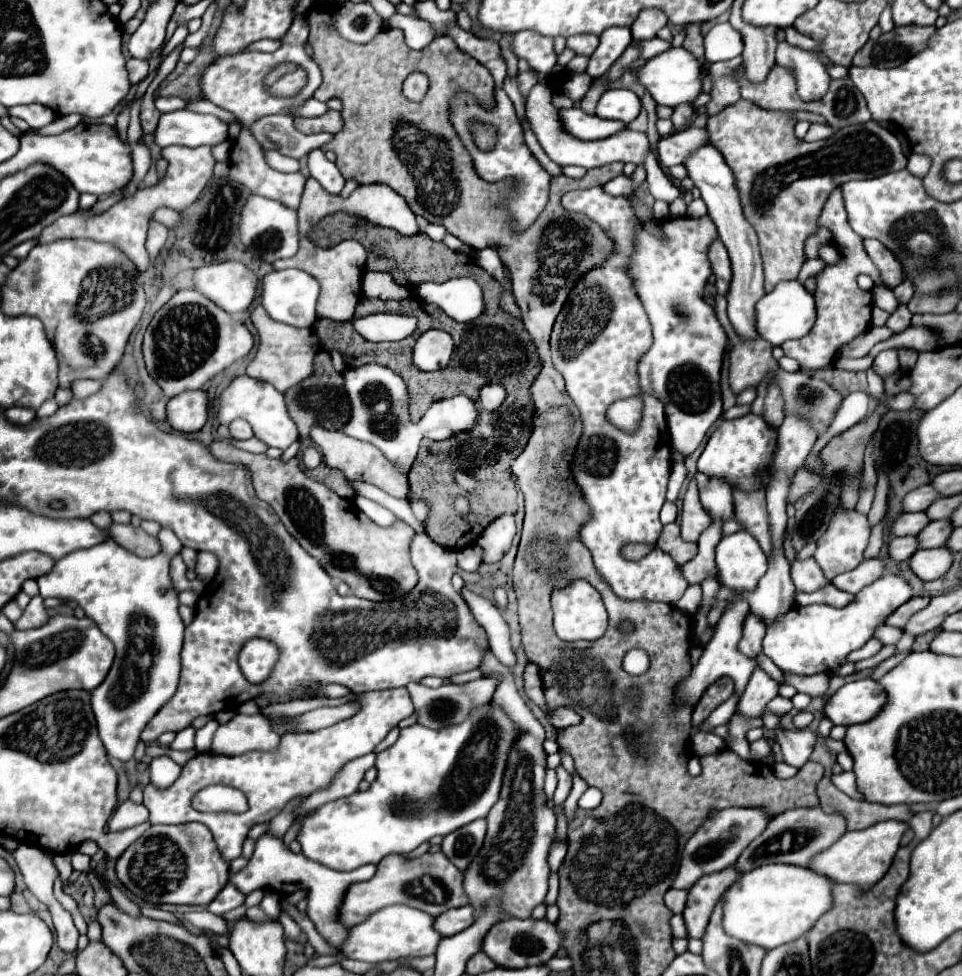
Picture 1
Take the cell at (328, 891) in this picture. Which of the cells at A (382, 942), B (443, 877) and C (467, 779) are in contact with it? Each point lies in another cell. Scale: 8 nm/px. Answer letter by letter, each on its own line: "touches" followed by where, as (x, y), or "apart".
A: touches (345, 937)
B: touches (345, 895)
C: touches (331, 867)

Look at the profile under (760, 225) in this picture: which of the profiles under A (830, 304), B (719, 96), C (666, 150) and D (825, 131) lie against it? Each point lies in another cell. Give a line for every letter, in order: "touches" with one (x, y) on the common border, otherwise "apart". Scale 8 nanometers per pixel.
A: touches (823, 206)
B: touches (725, 107)
C: touches (708, 134)
D: touches (818, 140)

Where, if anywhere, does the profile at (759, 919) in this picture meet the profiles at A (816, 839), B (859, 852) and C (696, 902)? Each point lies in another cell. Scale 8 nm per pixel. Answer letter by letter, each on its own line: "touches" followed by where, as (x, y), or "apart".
A: touches (774, 862)
B: touches (821, 873)
C: touches (731, 884)

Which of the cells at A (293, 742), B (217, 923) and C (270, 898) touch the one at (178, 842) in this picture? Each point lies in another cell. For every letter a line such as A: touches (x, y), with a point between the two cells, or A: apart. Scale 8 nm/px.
A: touches (205, 826)
B: touches (184, 904)
C: apart

